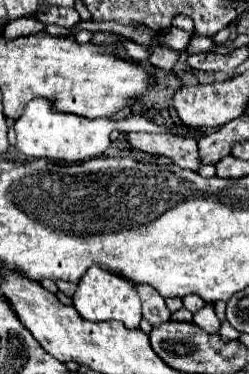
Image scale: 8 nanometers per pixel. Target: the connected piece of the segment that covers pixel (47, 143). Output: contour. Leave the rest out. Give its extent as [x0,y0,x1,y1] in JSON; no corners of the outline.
[16,98,114,162]

